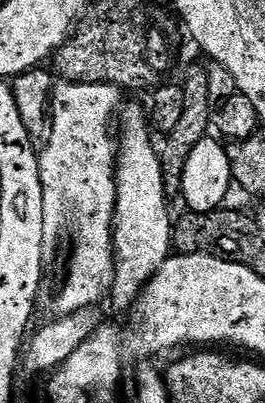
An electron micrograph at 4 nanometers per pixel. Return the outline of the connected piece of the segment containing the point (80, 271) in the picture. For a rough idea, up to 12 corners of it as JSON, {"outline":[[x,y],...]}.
{"outline":[[59,81],[38,171],[74,247],[55,315],[114,284],[116,86]]}

